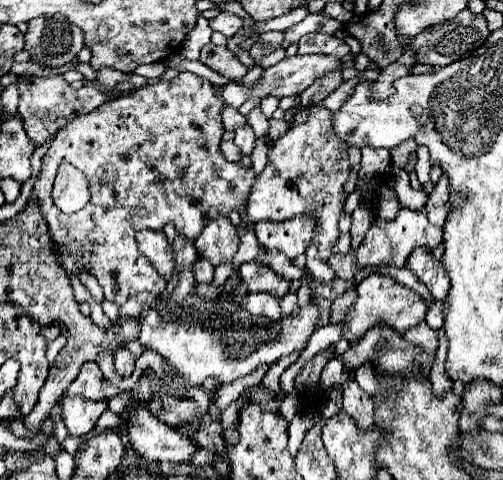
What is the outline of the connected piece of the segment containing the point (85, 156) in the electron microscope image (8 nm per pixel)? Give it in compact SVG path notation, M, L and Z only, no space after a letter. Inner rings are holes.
M180 72L172 82L156 82L156 84L152 84L152 86L142 86L142 88L138 88L136 92L131 91L130 93L128 96L118 96L118 98L102 104L102 106L96 108L94 112L84 114L84 116L68 122L68 124L56 134L52 146L48 148L46 156L42 158L42 172L40 172L38 182L36 182L36 186L34 186L34 192L32 192L32 198L38 198L40 210L42 210L42 214L44 214L46 220L48 220L48 228L50 228L54 246L56 246L56 250L60 252L60 264L66 268L66 272L68 272L68 274L80 274L82 270L92 270L92 272L96 274L98 282L100 282L100 286L104 292L104 298L107 301L116 302L116 304L124 304L130 296L134 296L134 294L138 294L138 292L144 292L144 290L146 290L146 292L152 292L152 294L160 294L160 292L166 288L166 280L160 278L160 274L156 272L156 268L154 268L144 256L140 256L138 248L134 246L134 244L136 244L136 238L134 238L134 236L136 236L138 230L152 229L162 231L164 224L172 222L182 236L186 236L186 238L190 238L190 240L196 240L196 238L202 234L202 230L204 230L204 226L206 226L208 222L212 222L212 220L218 218L218 216L228 216L232 210L240 210L240 208L246 204L248 194L250 194L250 188L252 188L252 182L254 182L254 178L256 178L256 174L252 172L252 168L244 168L242 164L228 162L228 160L224 160L222 154L220 154L220 140L222 140L222 134L224 134L224 126L222 126L224 100L214 92L212 82L200 78L200 76L192 74L192 72ZM62 162L70 162L70 164L76 166L80 172L84 172L84 176L86 176L86 180L88 180L88 184L90 184L90 202L88 202L88 206L84 206L80 212L76 212L76 214L72 214L72 216L62 214L60 208L54 206L52 194L50 194L50 178L56 176L56 170L58 170L58 166L60 166Z

